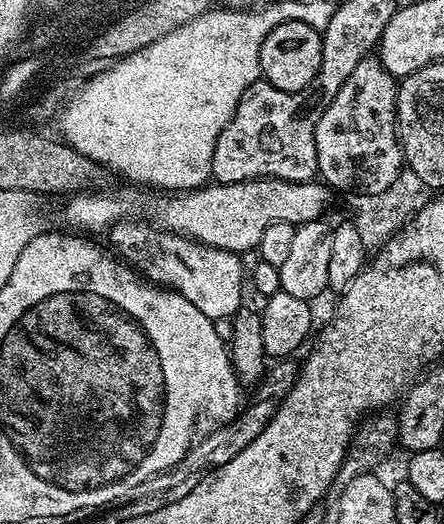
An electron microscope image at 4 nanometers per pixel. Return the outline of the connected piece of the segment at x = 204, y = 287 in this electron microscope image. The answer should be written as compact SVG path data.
M123 220L111 226L108 237L114 247L113 253L127 266L141 274L147 282L174 290L188 304L200 308L209 318L233 319L237 310L243 309L242 282L244 286L244 266L237 253L221 250L194 242L183 234L172 234L160 230L142 220Z

